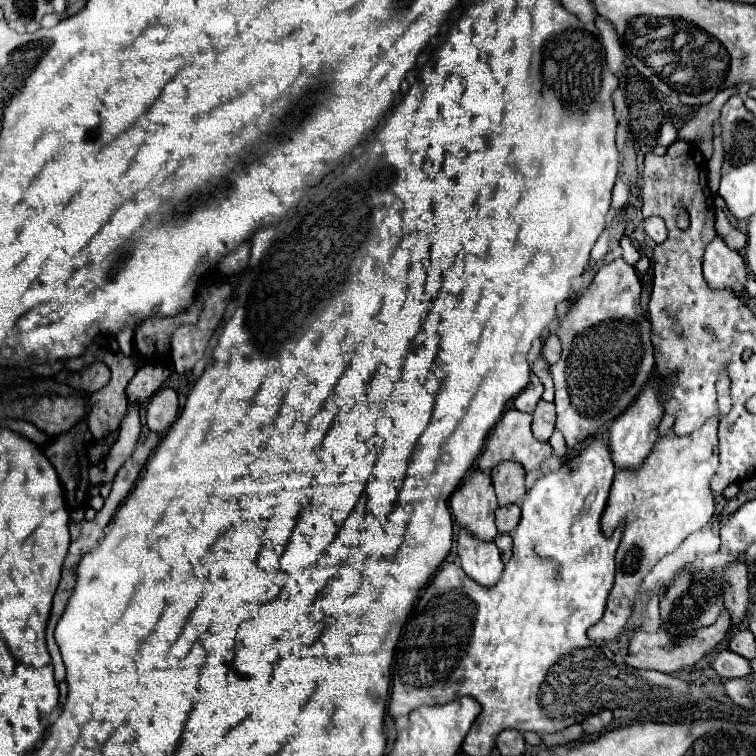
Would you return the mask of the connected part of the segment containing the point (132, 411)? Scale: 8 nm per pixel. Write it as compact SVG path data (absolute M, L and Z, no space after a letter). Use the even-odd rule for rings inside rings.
M134 401L132 405L128 405L128 413L122 419L120 429L118 429L118 439L116 439L116 443L112 445L112 449L110 449L110 453L106 457L106 471L104 473L96 471L94 475L90 475L92 483L98 485L98 483L104 483L104 481L108 481L110 477L116 475L116 471L120 469L124 459L132 455L132 449L136 447L138 437L140 437L140 429L142 429L140 403Z

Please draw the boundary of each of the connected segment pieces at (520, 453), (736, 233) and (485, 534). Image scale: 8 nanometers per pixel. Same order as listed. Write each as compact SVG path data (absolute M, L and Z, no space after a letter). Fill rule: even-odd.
M508 409L500 421L494 425L494 429L488 433L488 439L486 439L486 445L484 445L484 451L478 459L478 467L482 471L490 471L494 465L498 465L500 461L506 461L506 459L512 459L512 461L518 461L524 465L526 471L532 471L540 465L542 459L546 459L546 451L550 449L548 443L542 443L542 441L536 441L532 437L532 431L530 431L530 423L532 423L532 415L530 413L520 413L518 409Z
M728 227L728 229L722 233L722 237L724 237L724 241L728 241L728 247L732 247L732 249L736 249L736 251L744 249L744 247L746 247L746 241L748 241L746 233L740 231L740 229L734 229L734 227Z
M474 469L470 477L464 479L462 487L458 487L450 497L450 507L456 521L472 535L486 541L496 537L498 529L494 523L494 511L498 503L490 475Z

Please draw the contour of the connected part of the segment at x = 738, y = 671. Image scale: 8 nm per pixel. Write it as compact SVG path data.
M730 649L718 651L716 657L714 657L714 661L712 661L712 667L716 669L716 673L720 677L744 677L744 675L752 673L748 659L736 655Z

